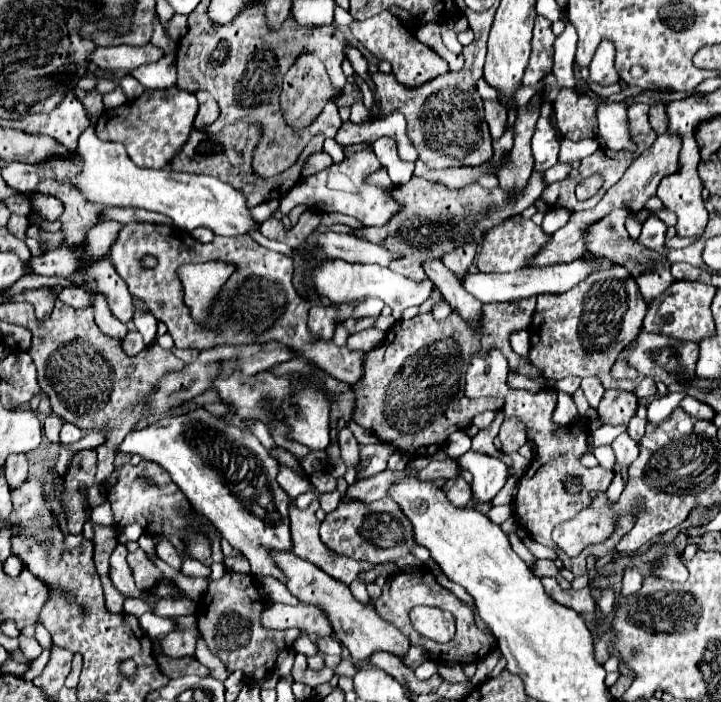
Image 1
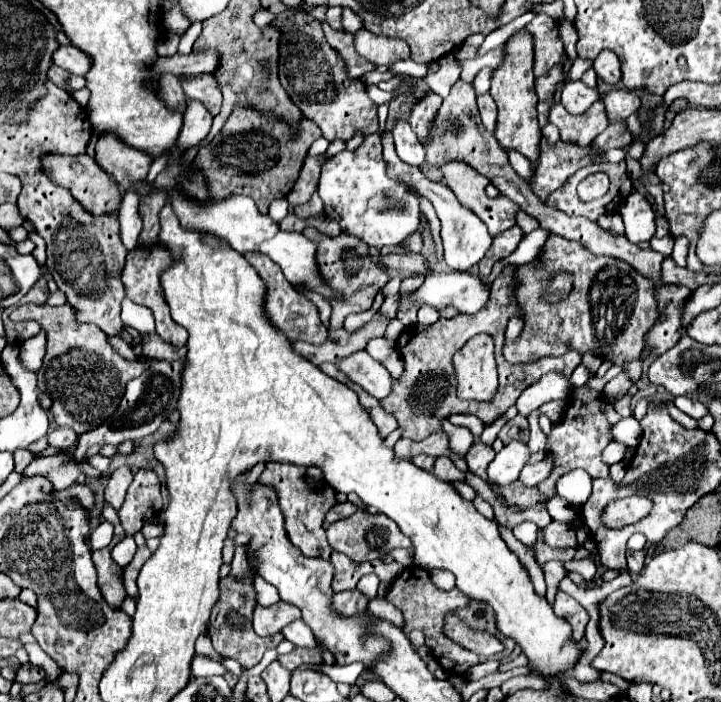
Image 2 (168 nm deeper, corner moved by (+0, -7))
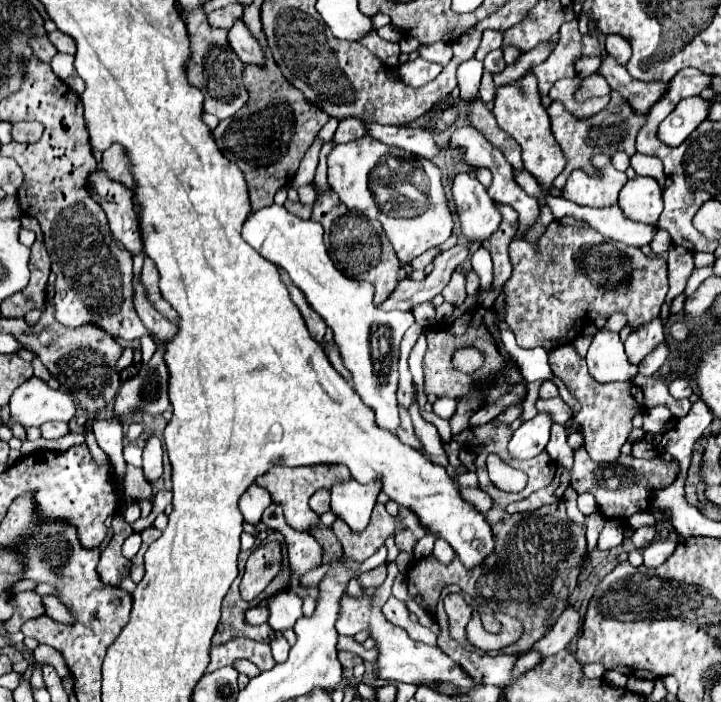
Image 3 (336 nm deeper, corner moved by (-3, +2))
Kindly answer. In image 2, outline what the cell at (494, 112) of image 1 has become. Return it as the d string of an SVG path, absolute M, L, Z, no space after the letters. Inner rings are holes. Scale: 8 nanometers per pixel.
M489 93L477 95L477 105L479 105L479 113L481 113L481 121L483 121L485 129L493 131L495 121L497 121L497 105L495 105L493 97Z

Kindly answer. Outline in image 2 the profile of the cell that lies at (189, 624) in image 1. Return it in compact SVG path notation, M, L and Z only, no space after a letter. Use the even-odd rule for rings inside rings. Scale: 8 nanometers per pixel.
M197 655L193 659L193 665L191 665L191 673L193 677L205 677L205 675L225 675L229 669L221 663L215 663L215 661L209 661L209 659L203 659L201 655Z

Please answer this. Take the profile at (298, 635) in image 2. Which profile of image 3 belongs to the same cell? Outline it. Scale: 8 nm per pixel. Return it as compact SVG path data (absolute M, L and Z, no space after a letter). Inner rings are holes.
M280 592L276 598L268 602L270 618L268 624L274 630L288 630L294 628L296 620L302 618L302 600L294 592Z

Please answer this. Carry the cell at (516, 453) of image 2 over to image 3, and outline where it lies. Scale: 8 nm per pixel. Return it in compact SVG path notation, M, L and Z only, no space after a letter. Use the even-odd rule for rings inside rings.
M536 414L532 420L524 422L508 442L508 454L512 460L530 460L544 452L550 438L550 418L548 414Z

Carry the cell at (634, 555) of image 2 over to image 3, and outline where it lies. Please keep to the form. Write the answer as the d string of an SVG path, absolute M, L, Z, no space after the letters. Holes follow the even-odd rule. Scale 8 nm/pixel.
M644 526L644 528L634 530L634 534L632 534L630 540L632 540L634 548L642 550L642 548L646 548L654 540L654 536L656 536L656 528L654 526Z

